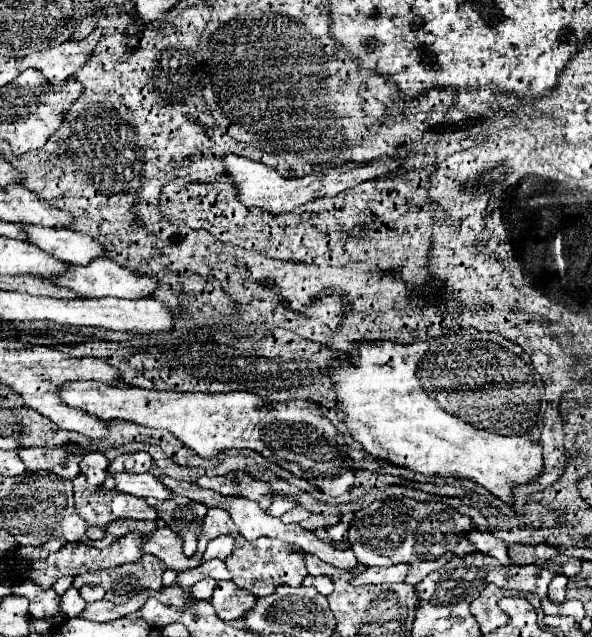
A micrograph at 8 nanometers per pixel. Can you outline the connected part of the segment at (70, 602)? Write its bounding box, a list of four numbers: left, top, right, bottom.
[59,587,85,619]

